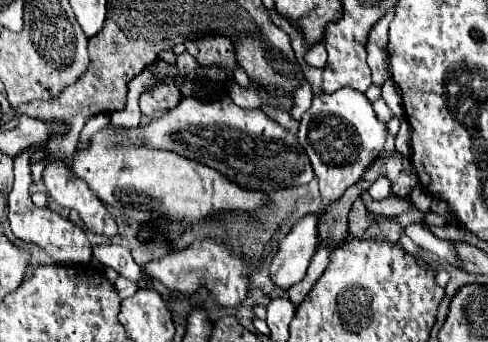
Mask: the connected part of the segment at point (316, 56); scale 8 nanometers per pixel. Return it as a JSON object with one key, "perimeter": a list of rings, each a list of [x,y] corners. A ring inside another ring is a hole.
{"perimeter":[[[318,40],[316,44],[312,44],[310,46],[310,50],[306,52],[306,62],[310,64],[310,66],[318,66],[318,68],[324,68],[326,66],[326,58],[328,58],[328,52],[326,52],[326,48],[324,48],[324,44],[322,44],[322,40]]]}

